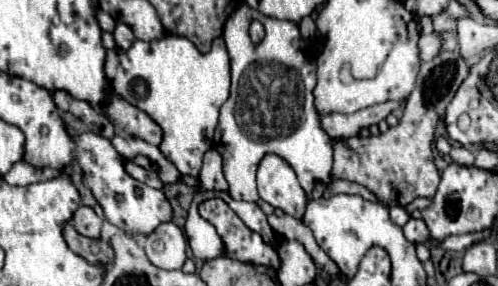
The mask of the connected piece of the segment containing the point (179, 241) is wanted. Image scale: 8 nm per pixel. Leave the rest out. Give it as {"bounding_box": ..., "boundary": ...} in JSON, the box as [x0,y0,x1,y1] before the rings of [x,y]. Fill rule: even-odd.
{"bounding_box":[145,221,187,269],"boundary":[[[173,221],[161,223],[145,241],[149,261],[161,269],[181,269],[187,259],[185,249],[187,239]]]}

